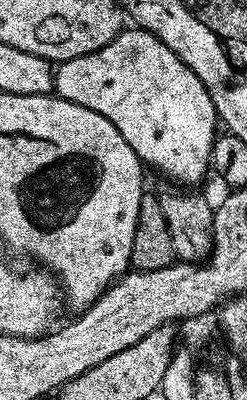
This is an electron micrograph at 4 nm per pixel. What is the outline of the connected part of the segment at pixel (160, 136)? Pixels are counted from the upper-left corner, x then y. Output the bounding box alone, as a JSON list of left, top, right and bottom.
[53,28,220,188]

